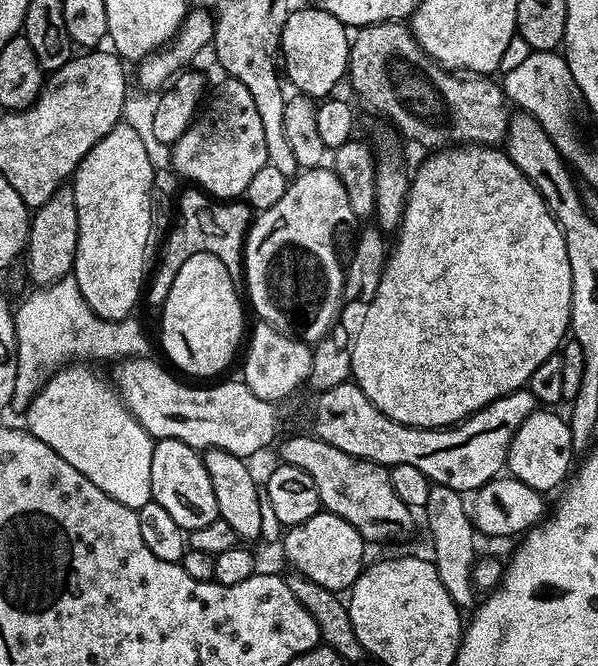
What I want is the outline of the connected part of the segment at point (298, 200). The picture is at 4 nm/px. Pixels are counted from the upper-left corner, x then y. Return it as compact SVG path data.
M328 166L297 171L282 199L253 219L244 241L244 283L247 303L250 308L252 303L263 323L309 346L315 346L331 330L340 315L346 271L342 256L340 260L336 253L336 227L352 219L350 198L346 198L338 174Z

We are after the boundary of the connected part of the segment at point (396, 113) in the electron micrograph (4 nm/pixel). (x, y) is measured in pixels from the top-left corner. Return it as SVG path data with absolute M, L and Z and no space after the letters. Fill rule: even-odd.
M391 20L385 24L372 24L368 28L359 29L350 40L346 80L347 83L352 83L357 98L370 111L377 112L380 116L389 116L393 124L391 127L405 141L413 140L427 150L466 144L496 146L507 137L510 104L503 87L487 76L457 74L443 68L437 60L424 53L422 46L418 46L407 23Z

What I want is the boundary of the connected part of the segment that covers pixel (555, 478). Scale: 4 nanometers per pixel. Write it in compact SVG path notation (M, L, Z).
M537 410L529 414L526 422L518 426L518 434L510 442L507 471L515 480L526 482L534 490L548 494L551 488L559 489L569 479L574 468L574 453L570 426L563 415Z

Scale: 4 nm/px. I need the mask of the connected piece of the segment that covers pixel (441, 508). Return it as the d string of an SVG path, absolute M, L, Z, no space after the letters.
M435 484L422 510L428 518L428 532L432 540L430 556L435 569L438 570L438 576L457 608L471 609L476 602L476 591L472 587L472 568L478 558L478 551L476 552L474 540L476 531L465 497L449 487Z

